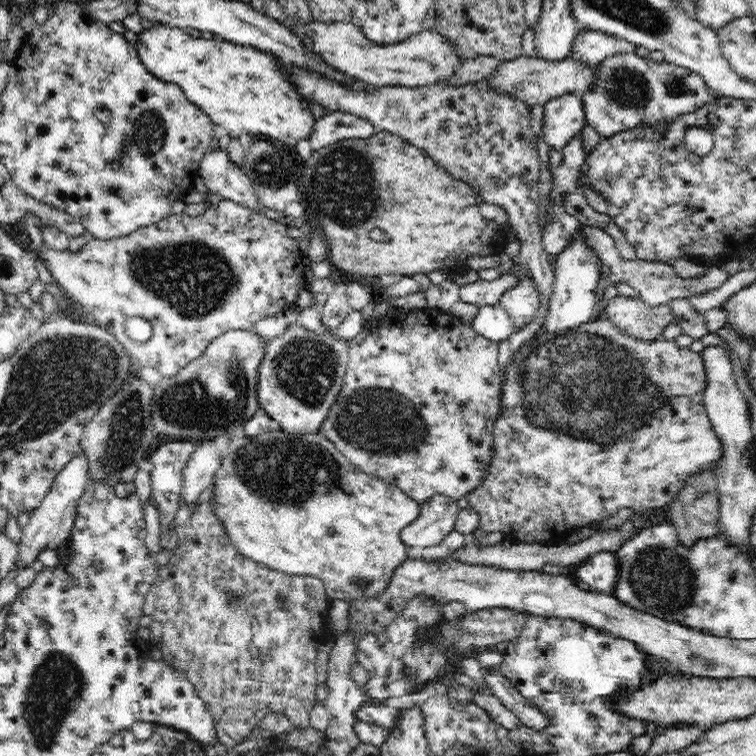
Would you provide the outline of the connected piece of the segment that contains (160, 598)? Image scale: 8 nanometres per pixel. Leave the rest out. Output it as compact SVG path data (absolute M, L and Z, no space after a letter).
M201 503L198 510L196 510L196 514L192 514L186 523L178 526L178 533L180 533L180 548L178 548L176 556L172 556L168 564L158 570L154 583L152 583L152 590L146 596L145 602L145 614L152 617L153 621L153 634L150 635L150 640L154 642L156 649L162 652L163 662L186 673L188 680L194 684L196 692L206 703L208 710L211 711L211 716L216 722L220 742L226 748L236 748L236 746L244 744L250 738L250 734L257 729L259 723L269 715L286 717L292 728L308 728L310 725L310 712L316 706L316 688L320 686L316 679L318 650L326 644L332 644L334 639L330 626L328 626L331 600L325 592L323 583L311 577L282 574L280 571L272 570L244 556L232 543L232 537L228 533L226 523L214 511L214 507L209 504Z

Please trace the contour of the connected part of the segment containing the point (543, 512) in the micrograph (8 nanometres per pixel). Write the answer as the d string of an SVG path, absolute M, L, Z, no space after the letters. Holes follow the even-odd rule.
M602 316L601 319L578 326L575 330L560 335L545 335L536 341L532 348L525 350L525 354L518 358L517 368L508 368L507 381L504 382L502 392L502 405L504 412L496 422L496 458L492 470L484 484L468 494L470 508L480 513L480 528L488 532L502 531L508 540L520 543L552 543L555 534L568 532L571 529L590 526L594 522L601 522L605 518L618 512L620 508L629 507L636 511L642 508L667 508L674 498L686 488L686 481L702 472L716 473L720 460L724 458L724 441L716 433L708 409L704 405L704 393L708 391L709 378L706 371L706 361L701 353L693 352L689 348L681 347L675 341L660 338L655 341L640 341L630 338L623 332L618 332L609 321ZM548 418L556 422L556 426L564 426L564 430L576 430L576 436L570 432L562 432L554 426L546 426Z

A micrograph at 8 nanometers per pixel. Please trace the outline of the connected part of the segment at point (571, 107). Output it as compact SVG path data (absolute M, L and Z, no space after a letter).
M568 93L544 106L544 142L549 151L564 153L587 126L583 98Z

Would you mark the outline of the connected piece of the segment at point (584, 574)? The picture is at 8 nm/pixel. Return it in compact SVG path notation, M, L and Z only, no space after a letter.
M600 552L584 562L576 570L576 576L588 583L591 591L616 597L623 578L622 561L616 553Z

